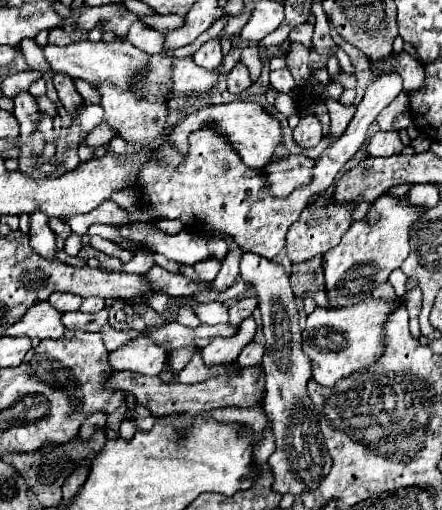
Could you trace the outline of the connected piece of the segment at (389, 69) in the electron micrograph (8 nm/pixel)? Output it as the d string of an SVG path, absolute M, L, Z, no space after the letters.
M391 53L387 61L381 63L373 63L371 61L371 69L377 77L385 75L385 73L399 73L403 77L403 89L405 93L413 93L417 87L423 85L425 79L425 69L421 65L421 61L413 59L411 55L403 53Z

